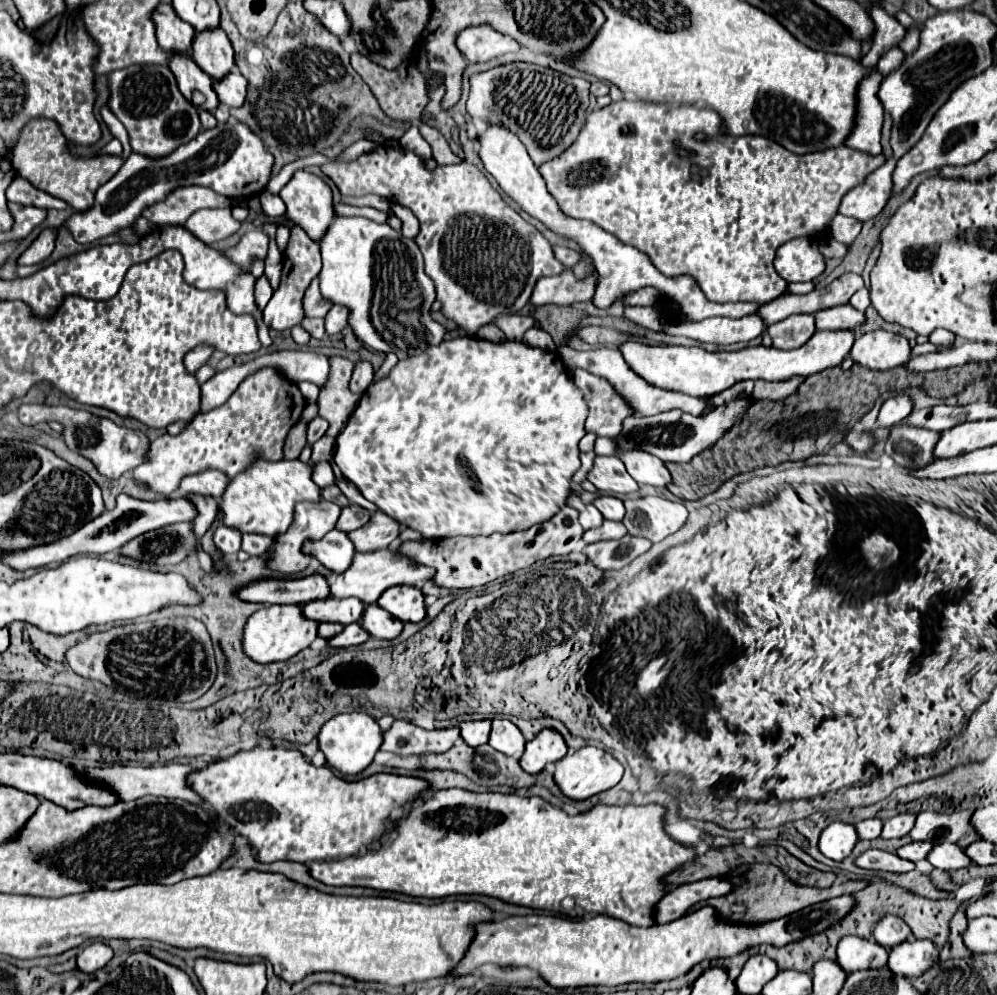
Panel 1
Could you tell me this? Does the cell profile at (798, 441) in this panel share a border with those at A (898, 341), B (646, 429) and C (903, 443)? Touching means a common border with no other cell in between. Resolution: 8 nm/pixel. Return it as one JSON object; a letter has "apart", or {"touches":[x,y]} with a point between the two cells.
{"A":{"touches":[875,368]},"B":{"touches":[716,439]},"C":"apart"}

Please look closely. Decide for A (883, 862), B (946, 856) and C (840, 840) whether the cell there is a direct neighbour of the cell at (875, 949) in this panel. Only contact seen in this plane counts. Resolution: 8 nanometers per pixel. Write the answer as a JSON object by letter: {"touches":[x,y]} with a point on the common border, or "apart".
{"A":"apart","B":"apart","C":"apart"}

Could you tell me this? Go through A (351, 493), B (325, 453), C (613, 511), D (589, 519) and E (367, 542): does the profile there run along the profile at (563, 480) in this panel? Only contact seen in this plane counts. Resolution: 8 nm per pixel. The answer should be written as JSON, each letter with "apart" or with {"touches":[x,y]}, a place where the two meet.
{"A":{"touches":[361,493]},"B":{"touches":[334,448]},"C":"apart","D":"apart","E":{"touches":[390,516]}}

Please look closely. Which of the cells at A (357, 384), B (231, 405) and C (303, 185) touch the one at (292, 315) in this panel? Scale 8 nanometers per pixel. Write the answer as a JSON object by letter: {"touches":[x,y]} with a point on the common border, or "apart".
{"A":"apart","B":"apart","C":{"touches":[306,232]}}

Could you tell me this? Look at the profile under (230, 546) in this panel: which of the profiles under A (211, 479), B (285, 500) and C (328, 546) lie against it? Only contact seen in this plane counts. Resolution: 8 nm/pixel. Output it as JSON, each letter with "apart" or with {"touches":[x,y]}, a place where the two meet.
{"A":"apart","B":{"touches":[232,527]},"C":"apart"}

